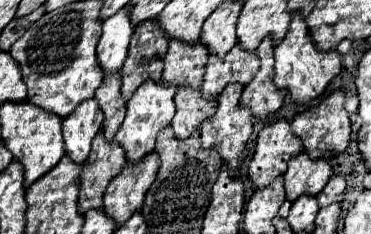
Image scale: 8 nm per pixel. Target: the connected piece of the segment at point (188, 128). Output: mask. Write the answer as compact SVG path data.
M177 89L175 93L177 113L173 117L173 133L177 139L187 139L191 133L199 129L199 125L213 117L217 103L207 101L201 93L193 93L193 89Z

